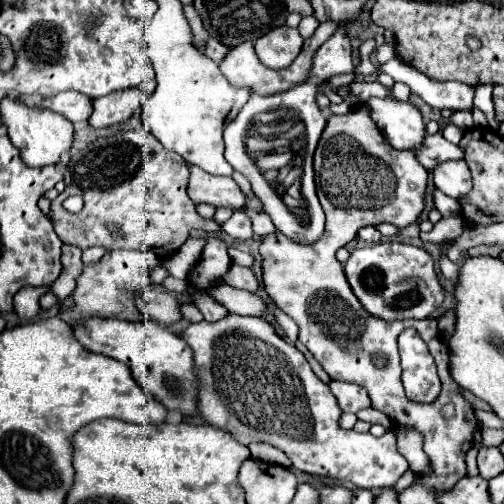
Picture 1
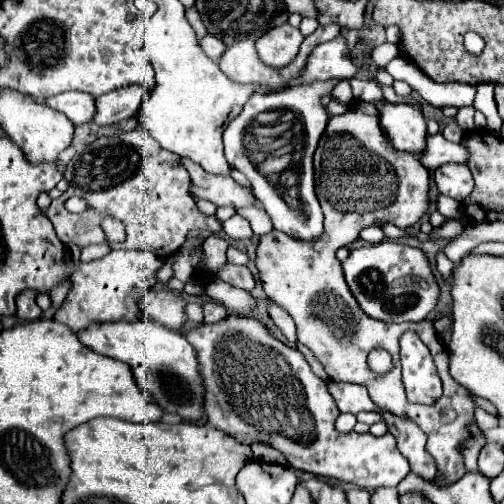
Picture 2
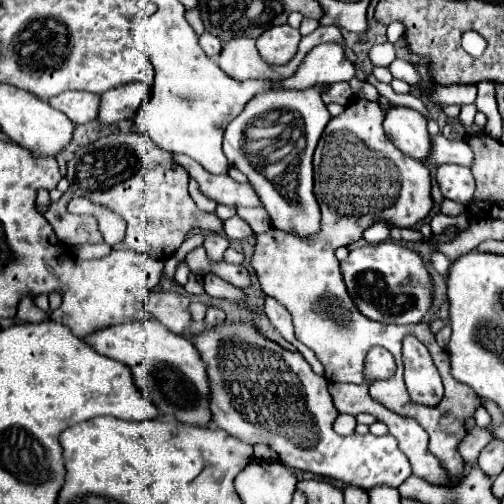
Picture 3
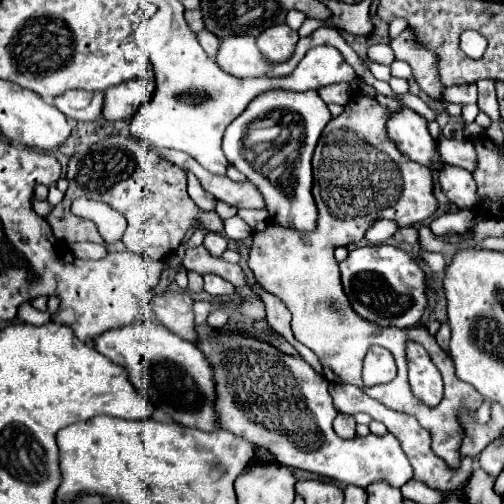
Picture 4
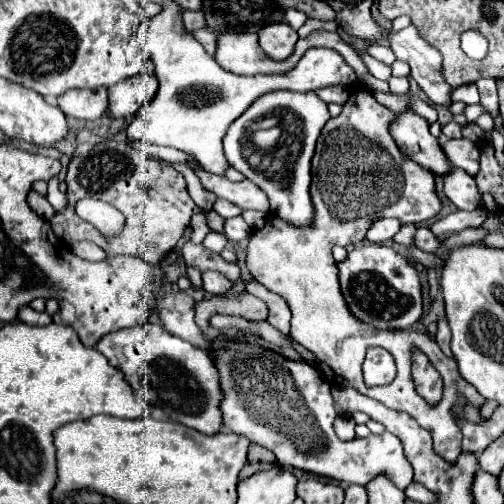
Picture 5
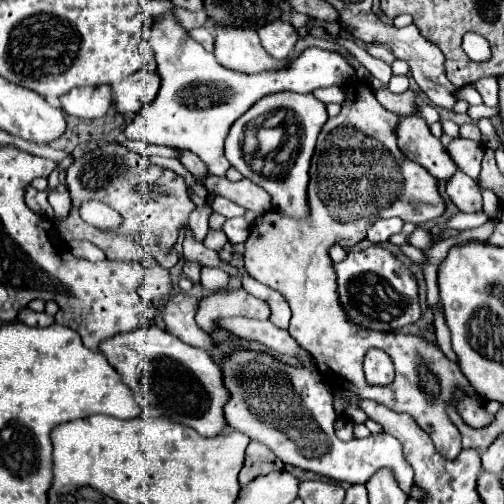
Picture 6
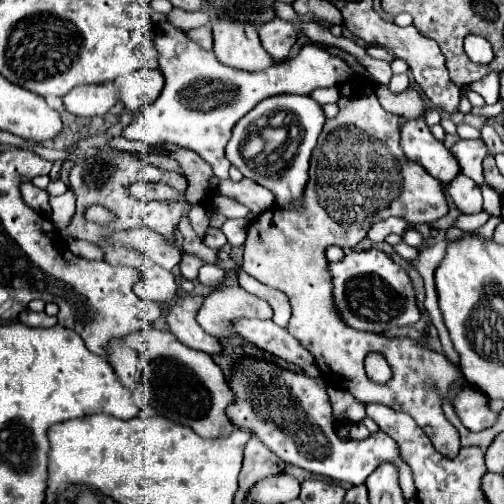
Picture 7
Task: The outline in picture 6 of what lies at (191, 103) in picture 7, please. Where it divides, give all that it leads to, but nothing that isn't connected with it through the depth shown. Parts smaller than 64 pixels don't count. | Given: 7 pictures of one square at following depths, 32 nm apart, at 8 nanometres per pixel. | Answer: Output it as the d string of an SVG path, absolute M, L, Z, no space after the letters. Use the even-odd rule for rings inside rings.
M172 10L146 26L142 38L152 48L157 64L156 72L162 80L162 86L156 100L152 100L152 104L146 104L126 126L126 138L188 150L208 166L210 174L220 177L225 176L230 168L230 163L224 156L224 138L228 136L230 126L256 100L274 92L290 90L306 94L314 92L316 88L346 86L356 80L354 68L338 52L320 48L306 48L286 70L260 72L252 76L232 72L220 66L214 54L206 52L200 44L196 44L196 40L192 40Z

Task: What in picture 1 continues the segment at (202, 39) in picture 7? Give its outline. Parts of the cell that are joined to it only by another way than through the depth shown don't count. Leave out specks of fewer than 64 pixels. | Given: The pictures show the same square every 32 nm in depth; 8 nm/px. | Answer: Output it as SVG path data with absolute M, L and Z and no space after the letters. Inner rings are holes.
M210 38L208 40L208 44L206 44L206 50L204 50L204 54L210 58L210 60L214 60L216 64L220 64L220 60L224 60L224 54L228 54L228 46L224 46L222 42L218 42L216 38Z

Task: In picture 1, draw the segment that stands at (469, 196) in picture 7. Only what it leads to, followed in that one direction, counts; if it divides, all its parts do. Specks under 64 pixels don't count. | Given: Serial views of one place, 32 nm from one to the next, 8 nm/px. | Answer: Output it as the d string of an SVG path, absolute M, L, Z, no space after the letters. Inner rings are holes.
M446 160L434 168L434 184L438 190L452 198L462 198L472 188L470 170L464 160Z

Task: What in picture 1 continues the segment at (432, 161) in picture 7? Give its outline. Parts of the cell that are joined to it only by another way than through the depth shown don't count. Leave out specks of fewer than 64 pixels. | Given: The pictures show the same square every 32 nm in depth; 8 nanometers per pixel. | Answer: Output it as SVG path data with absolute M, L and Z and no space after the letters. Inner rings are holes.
M370 98L366 100L372 120L380 126L386 140L398 150L414 150L424 140L424 122L420 110L410 102L398 102L394 98Z

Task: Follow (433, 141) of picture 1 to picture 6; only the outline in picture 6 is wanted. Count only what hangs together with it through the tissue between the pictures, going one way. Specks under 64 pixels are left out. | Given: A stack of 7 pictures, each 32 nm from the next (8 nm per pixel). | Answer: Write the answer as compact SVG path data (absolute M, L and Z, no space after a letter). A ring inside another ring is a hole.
M458 138L446 146L446 152L452 156L454 164L460 170L464 170L470 178L478 180L476 176L480 174L480 158L484 156L484 144L482 142Z

